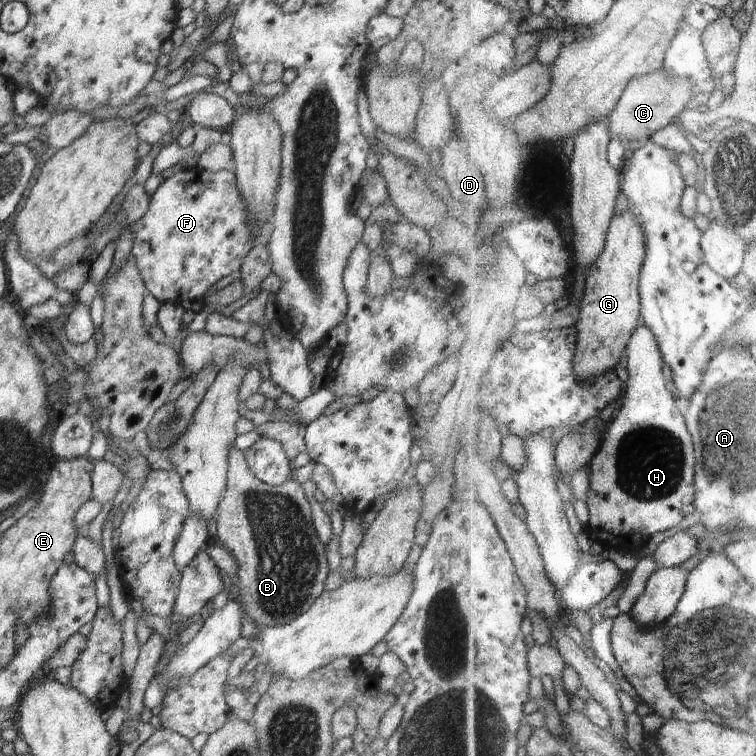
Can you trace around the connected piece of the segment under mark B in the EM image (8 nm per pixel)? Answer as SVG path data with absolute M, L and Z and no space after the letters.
M230 446L228 450L226 476L226 490L220 498L212 531L217 534L219 544L224 546L238 563L241 605L258 630L288 624L306 612L322 594L330 571L325 546L314 529L308 499L300 483L294 482L292 478L278 486L266 484L256 478L248 468L245 453L234 446Z

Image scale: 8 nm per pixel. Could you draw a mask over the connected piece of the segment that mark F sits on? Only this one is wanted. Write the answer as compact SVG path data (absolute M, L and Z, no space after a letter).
M192 168L183 169L166 179L158 190L152 194L148 211L137 222L124 226L120 232L130 230L132 234L132 250L140 276L147 291L161 303L178 303L184 300L203 300L204 294L222 278L232 272L241 270L244 257L258 242L248 228L248 210L244 206L244 198L240 196L237 178L234 172L221 170L213 172Z

